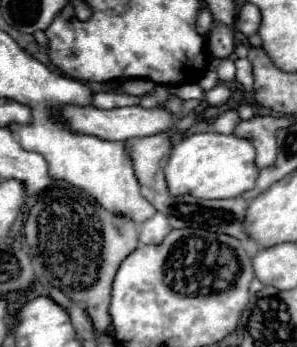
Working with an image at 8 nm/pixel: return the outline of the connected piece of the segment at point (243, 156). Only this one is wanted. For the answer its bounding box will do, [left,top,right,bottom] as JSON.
[166,132,258,198]

